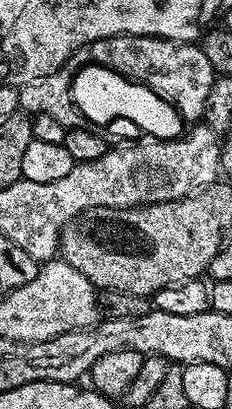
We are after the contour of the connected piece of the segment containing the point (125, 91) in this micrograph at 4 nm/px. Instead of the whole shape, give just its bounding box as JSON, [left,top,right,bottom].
[73,64,185,139]

